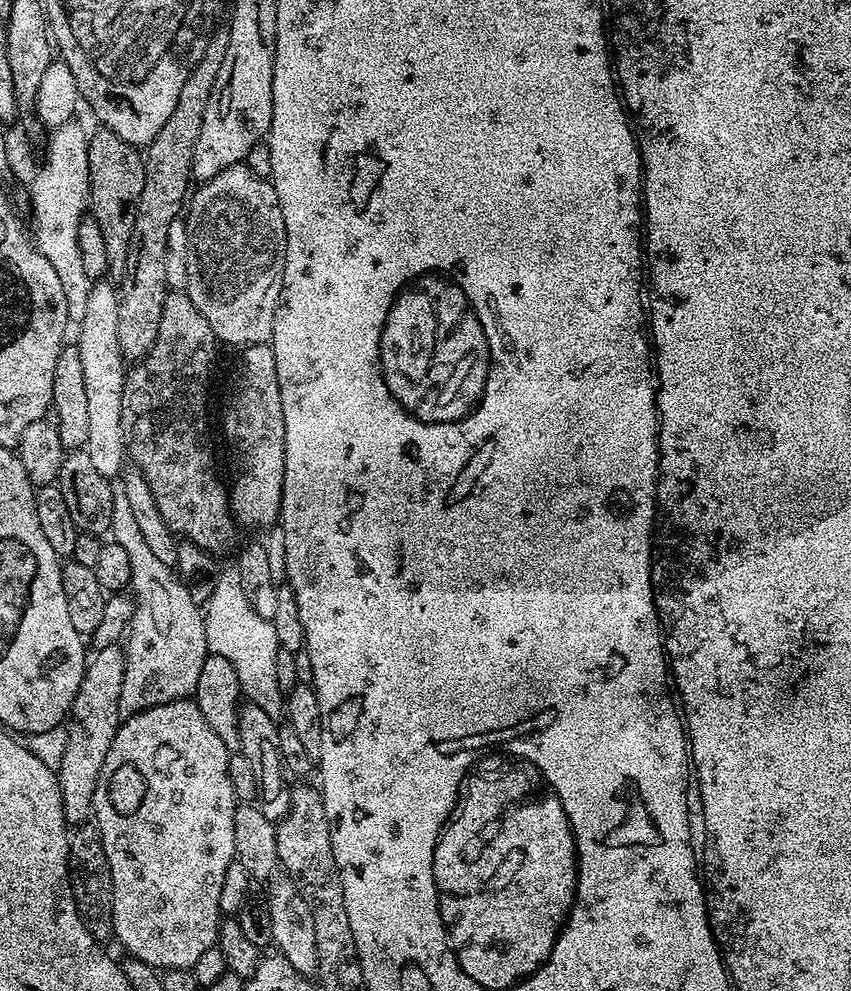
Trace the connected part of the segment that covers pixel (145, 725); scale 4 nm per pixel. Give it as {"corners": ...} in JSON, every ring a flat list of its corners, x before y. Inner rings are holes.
{"corners":[[191,699,172,700,168,704,159,704,147,708,145,712,135,712,127,717,116,729,109,753,97,778,97,788,92,800,94,823,100,829,100,837,106,850,106,858,110,862,110,874,114,886,114,936,125,948,127,955,133,960,146,962,157,970,191,970,194,962,206,954,206,950,217,947,216,935,220,932,220,895,224,889,224,879,228,868,236,855,234,842,234,818,238,807,238,797,228,777,228,758,230,750,214,734,214,730,200,717,198,706]]}

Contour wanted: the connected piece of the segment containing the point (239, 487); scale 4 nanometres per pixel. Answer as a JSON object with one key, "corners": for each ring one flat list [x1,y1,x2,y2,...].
{"corners":[[253,344,245,347,244,377,224,412,224,436,232,443,240,459,240,477,230,488,230,503,235,519,250,528,268,528,280,518,280,503,284,489,284,459,286,458,286,426,282,418,282,394,278,390,278,366,274,362,272,347,267,344]]}

